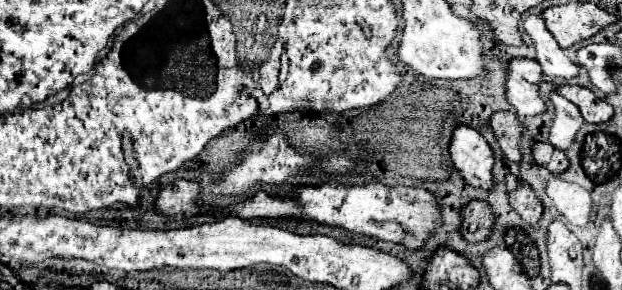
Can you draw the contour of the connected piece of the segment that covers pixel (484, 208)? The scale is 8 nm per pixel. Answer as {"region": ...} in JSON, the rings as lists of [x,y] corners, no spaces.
{"region":[[[471,201],[463,207],[463,229],[461,235],[471,241],[479,243],[489,237],[489,231],[495,225],[495,215],[487,201]]]}

